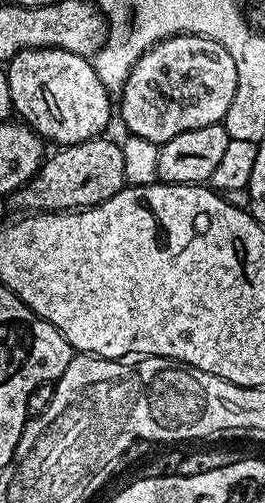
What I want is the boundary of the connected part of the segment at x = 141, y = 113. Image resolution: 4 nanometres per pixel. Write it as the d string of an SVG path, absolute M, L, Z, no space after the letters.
M176 34L146 51L120 91L118 116L136 138L164 145L181 132L221 123L234 100L240 67L226 48L209 37Z

